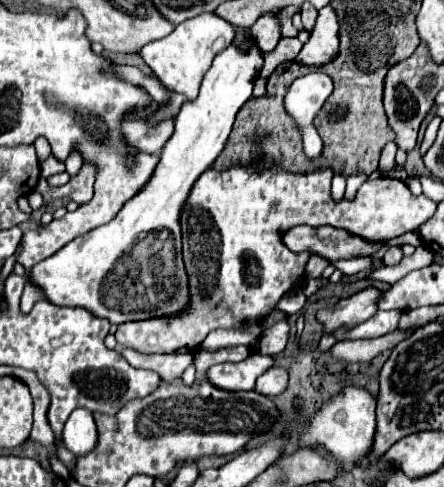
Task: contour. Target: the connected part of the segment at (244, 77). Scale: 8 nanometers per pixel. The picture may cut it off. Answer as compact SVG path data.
M229 44L225 52L215 56L201 82L197 100L181 106L175 118L175 134L165 144L147 186L133 196L109 224L75 238L53 256L27 270L27 280L41 288L49 302L85 308L93 316L107 318L117 326L177 316L189 306L189 278L181 256L179 214L193 182L221 154L235 114L251 98L253 82L261 66L263 54L255 44L247 50Z

